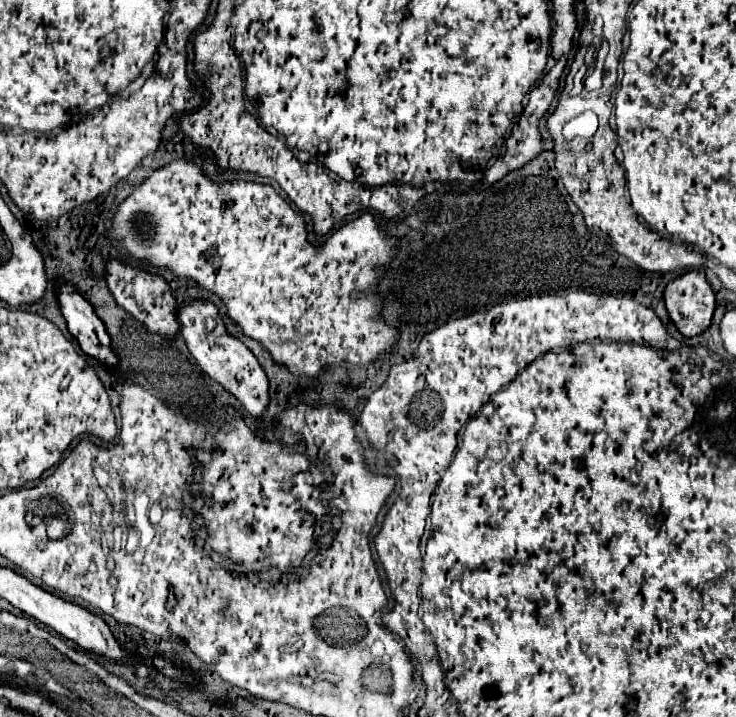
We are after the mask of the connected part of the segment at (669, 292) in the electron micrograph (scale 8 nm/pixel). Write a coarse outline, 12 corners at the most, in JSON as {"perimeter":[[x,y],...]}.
{"perimeter":[[702,270],[670,282],[664,302],[680,334],[710,328],[716,298]]}

